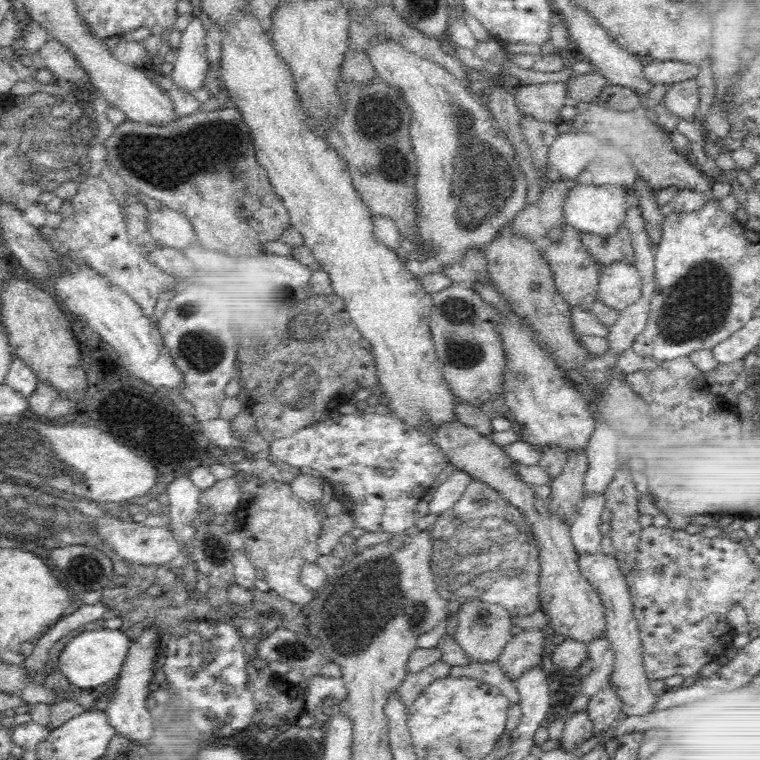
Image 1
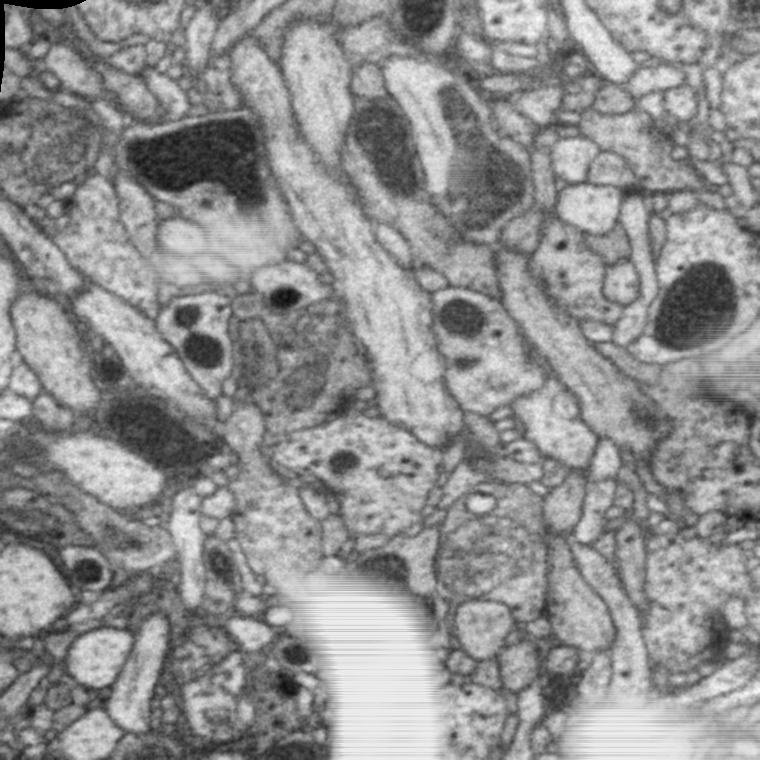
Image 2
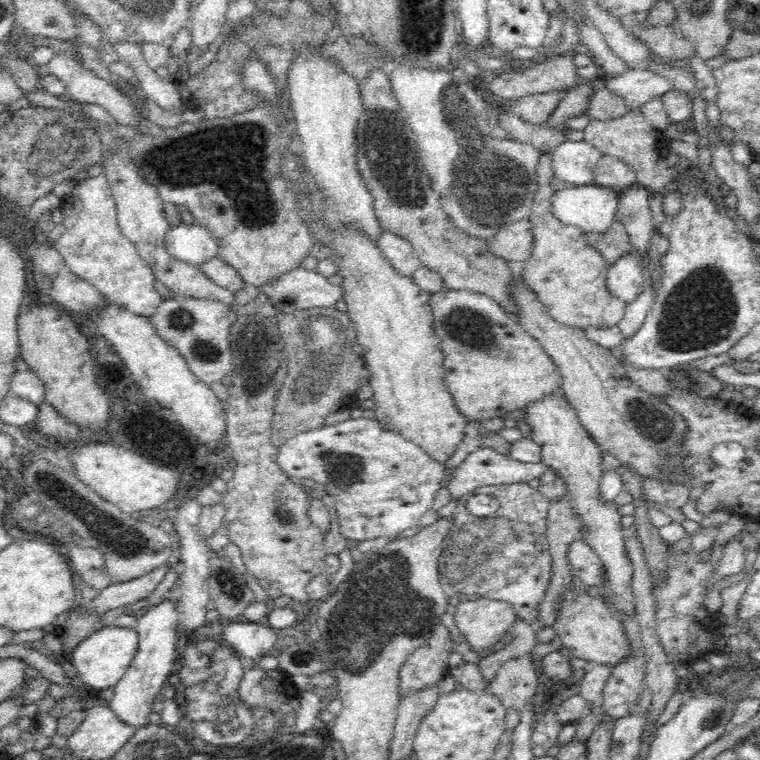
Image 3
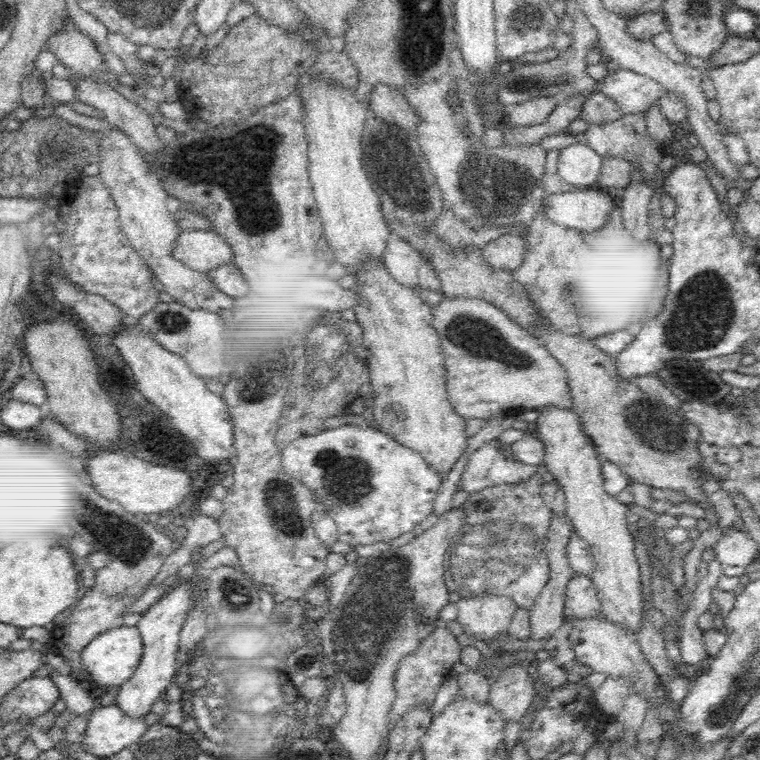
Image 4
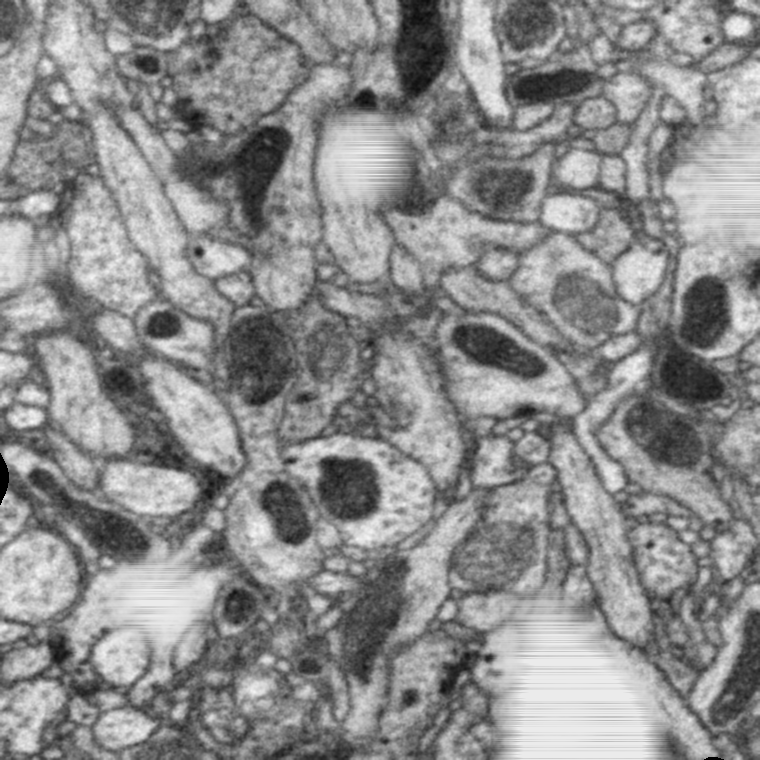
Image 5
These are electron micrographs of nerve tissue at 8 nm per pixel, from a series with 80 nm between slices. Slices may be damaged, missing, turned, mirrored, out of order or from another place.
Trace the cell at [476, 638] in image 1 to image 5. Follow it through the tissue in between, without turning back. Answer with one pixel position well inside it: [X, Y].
[483, 611]

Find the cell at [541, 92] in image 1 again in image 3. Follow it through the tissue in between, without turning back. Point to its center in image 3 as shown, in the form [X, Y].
[536, 109]

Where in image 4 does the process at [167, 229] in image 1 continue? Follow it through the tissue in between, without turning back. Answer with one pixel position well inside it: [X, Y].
[206, 252]

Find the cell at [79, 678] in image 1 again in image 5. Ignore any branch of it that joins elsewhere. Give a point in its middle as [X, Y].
[121, 657]

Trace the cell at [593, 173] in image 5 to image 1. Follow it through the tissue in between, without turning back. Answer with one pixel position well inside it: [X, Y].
[571, 152]

